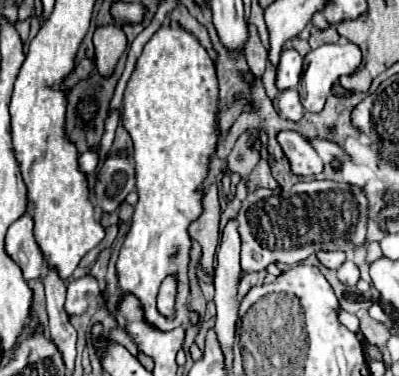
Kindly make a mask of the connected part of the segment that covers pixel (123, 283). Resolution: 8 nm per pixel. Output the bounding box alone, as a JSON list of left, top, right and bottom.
[117,25,219,331]

